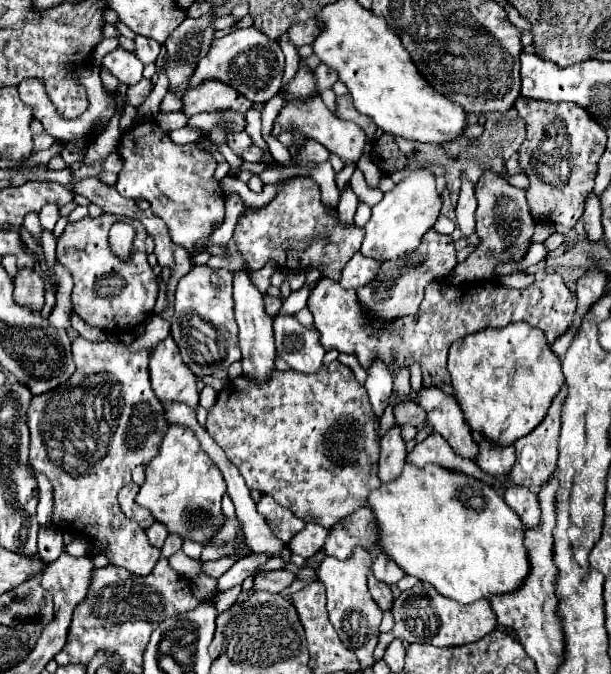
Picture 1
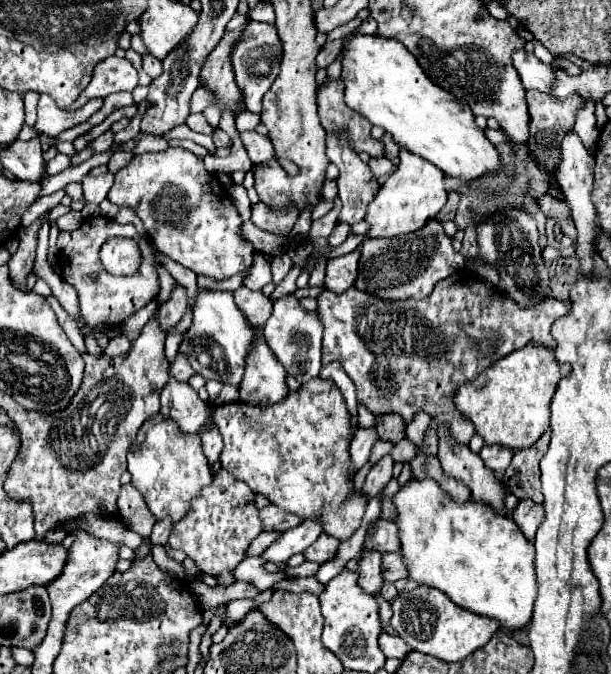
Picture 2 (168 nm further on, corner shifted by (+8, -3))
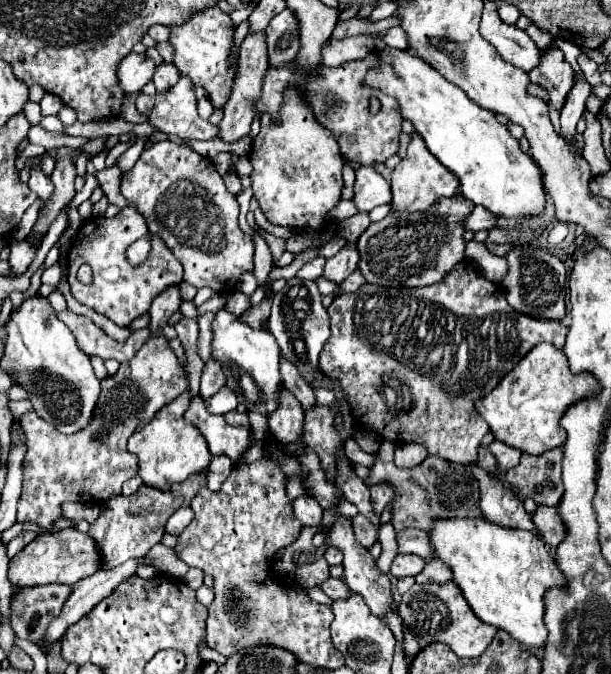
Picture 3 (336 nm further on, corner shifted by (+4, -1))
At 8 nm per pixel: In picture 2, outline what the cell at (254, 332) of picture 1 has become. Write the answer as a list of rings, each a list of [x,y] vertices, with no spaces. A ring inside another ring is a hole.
[[[254,329],[254,351],[250,351],[250,363],[246,363],[246,375],[240,387],[240,401],[248,405],[274,405],[286,399],[286,371],[274,355],[270,355],[270,347],[262,339],[262,333]]]

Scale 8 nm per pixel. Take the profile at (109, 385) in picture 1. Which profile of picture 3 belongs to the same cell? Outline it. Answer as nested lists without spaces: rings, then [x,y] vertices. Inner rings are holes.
[[[178,285],[164,289],[152,301],[152,307],[148,311],[150,337],[128,363],[120,365],[114,375],[108,375],[100,381],[102,393],[98,397],[98,405],[88,429],[64,435],[58,433],[58,429],[54,429],[54,425],[50,425],[48,421],[42,421],[42,417],[38,417],[34,411],[20,417],[20,425],[24,427],[28,439],[28,451],[26,465],[22,467],[24,481],[22,497],[18,499],[18,523],[32,521],[40,525],[44,533],[48,533],[60,519],[60,507],[64,501],[86,503],[96,499],[96,503],[104,503],[120,495],[122,483],[136,475],[138,459],[126,449],[126,441],[164,405],[168,405],[188,389],[182,367],[174,351],[170,349],[168,339],[162,335],[162,327],[168,325],[168,319],[178,311],[178,305]]]

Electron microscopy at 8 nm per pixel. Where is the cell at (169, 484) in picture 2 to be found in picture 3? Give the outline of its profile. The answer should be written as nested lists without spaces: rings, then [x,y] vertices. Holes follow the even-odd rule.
[[[189,389],[170,401],[170,405],[164,405],[142,431],[128,439],[128,451],[138,455],[138,477],[144,481],[144,485],[156,487],[160,491],[170,491],[174,483],[182,483],[194,473],[206,471],[206,467],[210,465],[212,453],[210,449],[206,449],[206,439],[194,425],[182,419],[188,403]]]

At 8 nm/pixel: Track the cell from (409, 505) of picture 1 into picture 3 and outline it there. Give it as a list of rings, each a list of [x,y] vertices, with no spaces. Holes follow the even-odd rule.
[[[434,519],[428,531],[430,545],[434,549],[434,557],[444,561],[452,571],[452,581],[460,587],[464,599],[472,607],[472,611],[484,621],[498,629],[508,631],[516,641],[524,643],[526,647],[544,647],[546,643],[546,627],[544,627],[544,605],[542,595],[550,587],[564,585],[564,575],[554,565],[554,557],[542,537],[536,537],[530,531],[520,529],[506,529],[494,525],[486,519]]]

